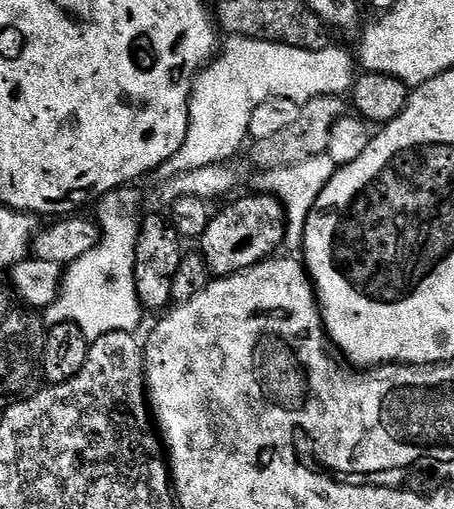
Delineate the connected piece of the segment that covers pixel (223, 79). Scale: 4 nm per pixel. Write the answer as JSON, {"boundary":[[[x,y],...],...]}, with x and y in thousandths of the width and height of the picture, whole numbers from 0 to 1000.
{"boundary":[[[500,75],[471,114],[438,139],[434,155],[427,157],[427,173],[419,177],[419,251],[410,263],[412,283],[454,281],[452,324],[513,314],[511,308],[531,293],[533,279],[544,279],[555,222],[564,222],[564,214],[581,206],[581,198],[599,191],[626,191],[634,198],[674,206],[700,189],[764,185],[778,173],[782,159],[784,138],[780,139],[775,112],[742,88],[687,100],[652,96],[623,84]]]}

